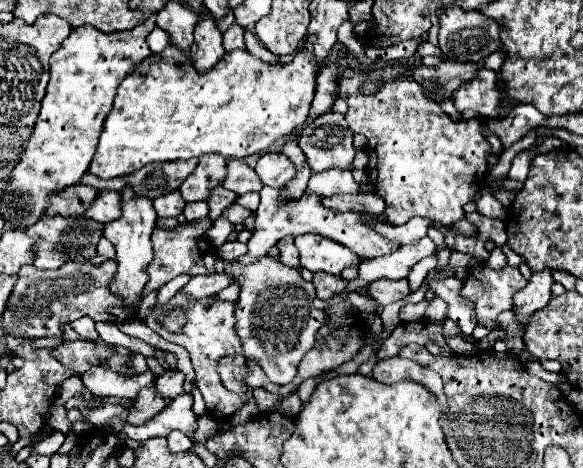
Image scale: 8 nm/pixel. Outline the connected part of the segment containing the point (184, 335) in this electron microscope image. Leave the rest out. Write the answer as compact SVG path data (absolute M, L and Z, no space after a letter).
M177 293L165 307L163 307L163 313L167 311L173 311L177 307L183 307L183 315L185 315L185 325L181 331L177 333L171 333L167 331L161 323L159 323L159 311L153 309L153 313L145 319L145 323L155 331L159 333L163 339L171 341L171 343L177 343L181 347L185 347L191 355L191 361L193 361L193 367L195 367L195 379L197 379L197 387L207 403L207 413L215 419L225 419L229 415L225 413L235 413L245 401L243 397L239 399L237 395L229 393L223 389L223 385L219 385L219 375L217 375L217 359L219 357L225 357L225 355L239 355L241 353L241 341L237 339L235 331L233 331L233 307L235 303L231 301L221 301L217 297L209 297L209 299L185 299L181 293Z

